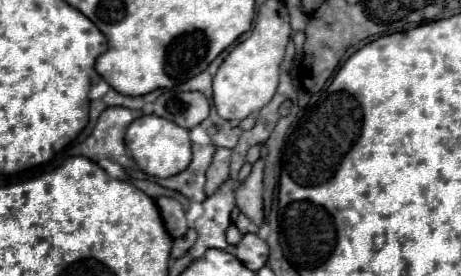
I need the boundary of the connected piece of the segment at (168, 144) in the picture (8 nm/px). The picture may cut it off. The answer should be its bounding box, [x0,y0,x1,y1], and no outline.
[125,115,191,177]

